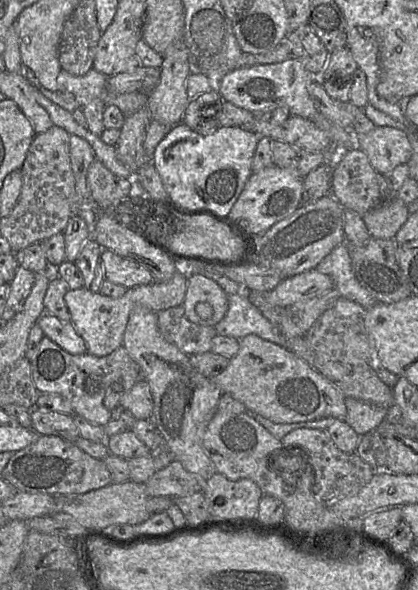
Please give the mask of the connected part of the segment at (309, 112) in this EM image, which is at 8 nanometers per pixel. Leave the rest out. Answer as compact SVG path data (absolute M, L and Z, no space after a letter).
M292 57L280 63L256 64L229 70L218 79L218 92L224 101L255 114L277 106L287 106L290 115L311 121L319 113L308 93L311 77L314 76L309 74L299 60Z

